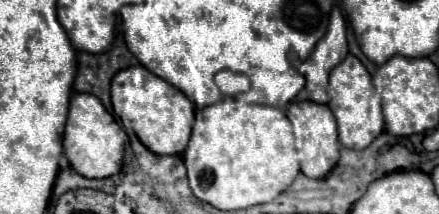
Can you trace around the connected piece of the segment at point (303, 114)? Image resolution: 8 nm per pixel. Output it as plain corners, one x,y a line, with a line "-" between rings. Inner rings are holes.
305,100
305,102
291,102
285,108
285,114
293,124
295,146
301,158
301,172
309,178
325,178
339,160
339,140
337,140
337,124
333,112
325,104
315,104

